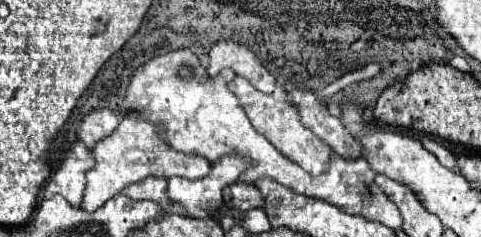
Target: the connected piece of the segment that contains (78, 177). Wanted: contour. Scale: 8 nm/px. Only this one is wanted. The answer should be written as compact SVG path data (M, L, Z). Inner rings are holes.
M77 141L67 157L61 161L61 167L51 175L45 187L45 197L63 195L73 207L81 207L85 193L85 173L93 167L91 151Z

